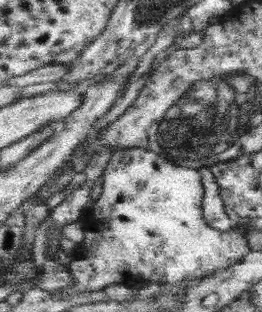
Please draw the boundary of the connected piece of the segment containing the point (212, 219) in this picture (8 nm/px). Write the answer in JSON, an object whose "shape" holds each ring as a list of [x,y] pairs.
{"shape":[[[200,167],[199,172],[206,188],[202,208],[207,224],[221,232],[232,230],[235,224],[225,210],[224,200],[220,191],[221,186],[219,186],[213,171],[209,167]]]}

